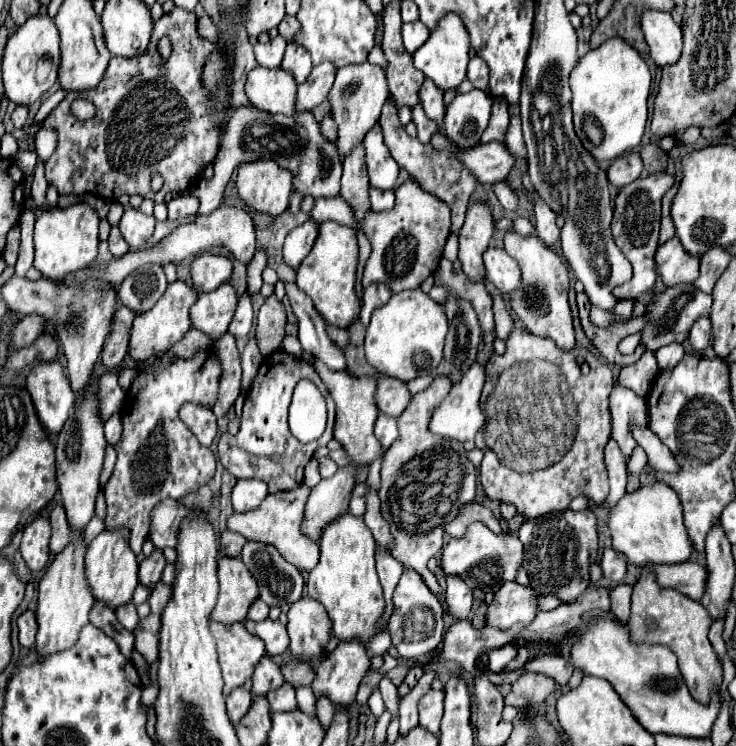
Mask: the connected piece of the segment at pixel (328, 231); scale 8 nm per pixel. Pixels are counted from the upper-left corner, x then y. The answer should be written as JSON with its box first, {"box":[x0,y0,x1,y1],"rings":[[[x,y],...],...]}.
{"box":[296,220,362,326],"rings":[[[332,220],[322,222],[318,228],[318,238],[314,248],[298,266],[296,284],[306,296],[312,298],[314,306],[332,326],[350,326],[358,318],[362,300],[358,298],[356,292],[356,266],[358,266],[356,230],[346,228]]]}

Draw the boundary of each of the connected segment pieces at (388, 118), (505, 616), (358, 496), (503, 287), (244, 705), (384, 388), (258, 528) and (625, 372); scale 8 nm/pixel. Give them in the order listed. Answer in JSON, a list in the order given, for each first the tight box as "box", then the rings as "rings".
[{"box":[380,102,478,234],"rings":[[[390,102],[384,104],[382,116],[380,116],[380,124],[382,124],[382,132],[384,132],[384,144],[388,146],[392,158],[398,162],[400,168],[406,168],[410,172],[410,176],[422,184],[422,190],[434,194],[436,198],[440,198],[442,202],[446,202],[450,206],[450,210],[452,210],[452,228],[450,228],[450,232],[452,234],[458,234],[460,228],[462,228],[462,224],[464,224],[466,206],[468,206],[470,196],[472,196],[472,192],[474,192],[474,188],[478,184],[476,176],[468,168],[462,168],[458,172],[458,180],[454,184],[450,180],[446,180],[448,172],[452,172],[450,156],[432,150],[428,144],[422,144],[416,138],[410,138],[406,134],[404,126],[398,122],[398,112],[396,112],[396,106],[394,104],[390,104]]]},{"box":[486,582,538,630],"rings":[[[506,582],[494,594],[494,602],[488,606],[486,618],[488,626],[508,630],[514,624],[530,624],[538,610],[538,594],[530,586],[520,586],[516,582]]]},{"box":[350,480,368,516],"rings":[[[358,480],[358,482],[356,482],[356,488],[354,488],[354,492],[352,492],[352,500],[350,500],[350,512],[352,512],[354,516],[364,516],[364,512],[366,512],[364,492],[368,492],[366,482],[364,482],[364,480]]]},{"box":[484,248,520,296],"rings":[[[488,248],[484,252],[486,276],[488,280],[504,294],[512,296],[516,288],[520,288],[520,270],[518,264],[500,248]]]},{"box":[226,688,252,724],"rings":[[[236,688],[226,698],[226,708],[228,708],[228,716],[230,716],[232,724],[238,724],[242,720],[242,716],[248,712],[250,704],[252,704],[252,694],[246,692],[244,688]]]},{"box":[376,376,412,416],"rings":[[[380,376],[376,390],[376,404],[380,412],[388,416],[400,416],[400,412],[408,406],[408,400],[412,398],[412,394],[406,388],[408,384],[404,380],[396,380],[392,376]]]},{"box":[228,484,318,572],"rings":[[[300,484],[300,488],[294,488],[294,490],[268,494],[266,500],[258,508],[240,512],[240,514],[234,512],[228,518],[228,530],[242,534],[246,540],[266,542],[266,544],[276,546],[288,562],[292,562],[292,564],[296,564],[296,568],[300,568],[300,572],[310,572],[318,564],[318,544],[308,540],[308,536],[304,536],[304,532],[302,532],[304,506],[308,502],[308,496],[310,496],[310,488],[306,484]]]},{"box":[620,352,660,398],"rings":[[[644,352],[642,358],[630,366],[624,366],[620,370],[620,386],[630,388],[632,392],[636,392],[638,396],[646,398],[656,376],[658,376],[660,368],[658,368],[658,360],[654,356],[654,352]]]}]

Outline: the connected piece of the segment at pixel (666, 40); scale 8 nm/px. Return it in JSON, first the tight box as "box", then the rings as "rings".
{"box":[642,12,682,66],"rings":[[[644,12],[642,30],[650,46],[650,58],[656,66],[674,64],[682,52],[682,30],[668,12]]]}

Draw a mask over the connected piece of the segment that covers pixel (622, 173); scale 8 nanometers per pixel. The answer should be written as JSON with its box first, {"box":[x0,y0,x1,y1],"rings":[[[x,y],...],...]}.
{"box":[608,152,642,188],"rings":[[[630,152],[630,154],[616,158],[608,168],[608,180],[616,188],[622,188],[634,182],[640,174],[642,174],[642,158],[638,152]]]}

